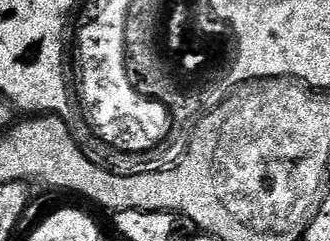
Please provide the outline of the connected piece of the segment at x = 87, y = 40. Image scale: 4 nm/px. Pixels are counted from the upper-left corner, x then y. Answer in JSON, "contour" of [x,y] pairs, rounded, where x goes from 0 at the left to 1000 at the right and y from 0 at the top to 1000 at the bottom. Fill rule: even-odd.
{"contour":[[[297,95],[264,104],[239,137],[239,353],[252,365],[252,411],[264,427],[264,485],[288,531],[288,552],[324,602],[364,618],[373,635],[445,635],[467,602],[482,602],[518,535],[521,473],[482,419],[427,394],[391,344],[385,307],[385,216],[379,212],[379,129],[361,95]]]}

